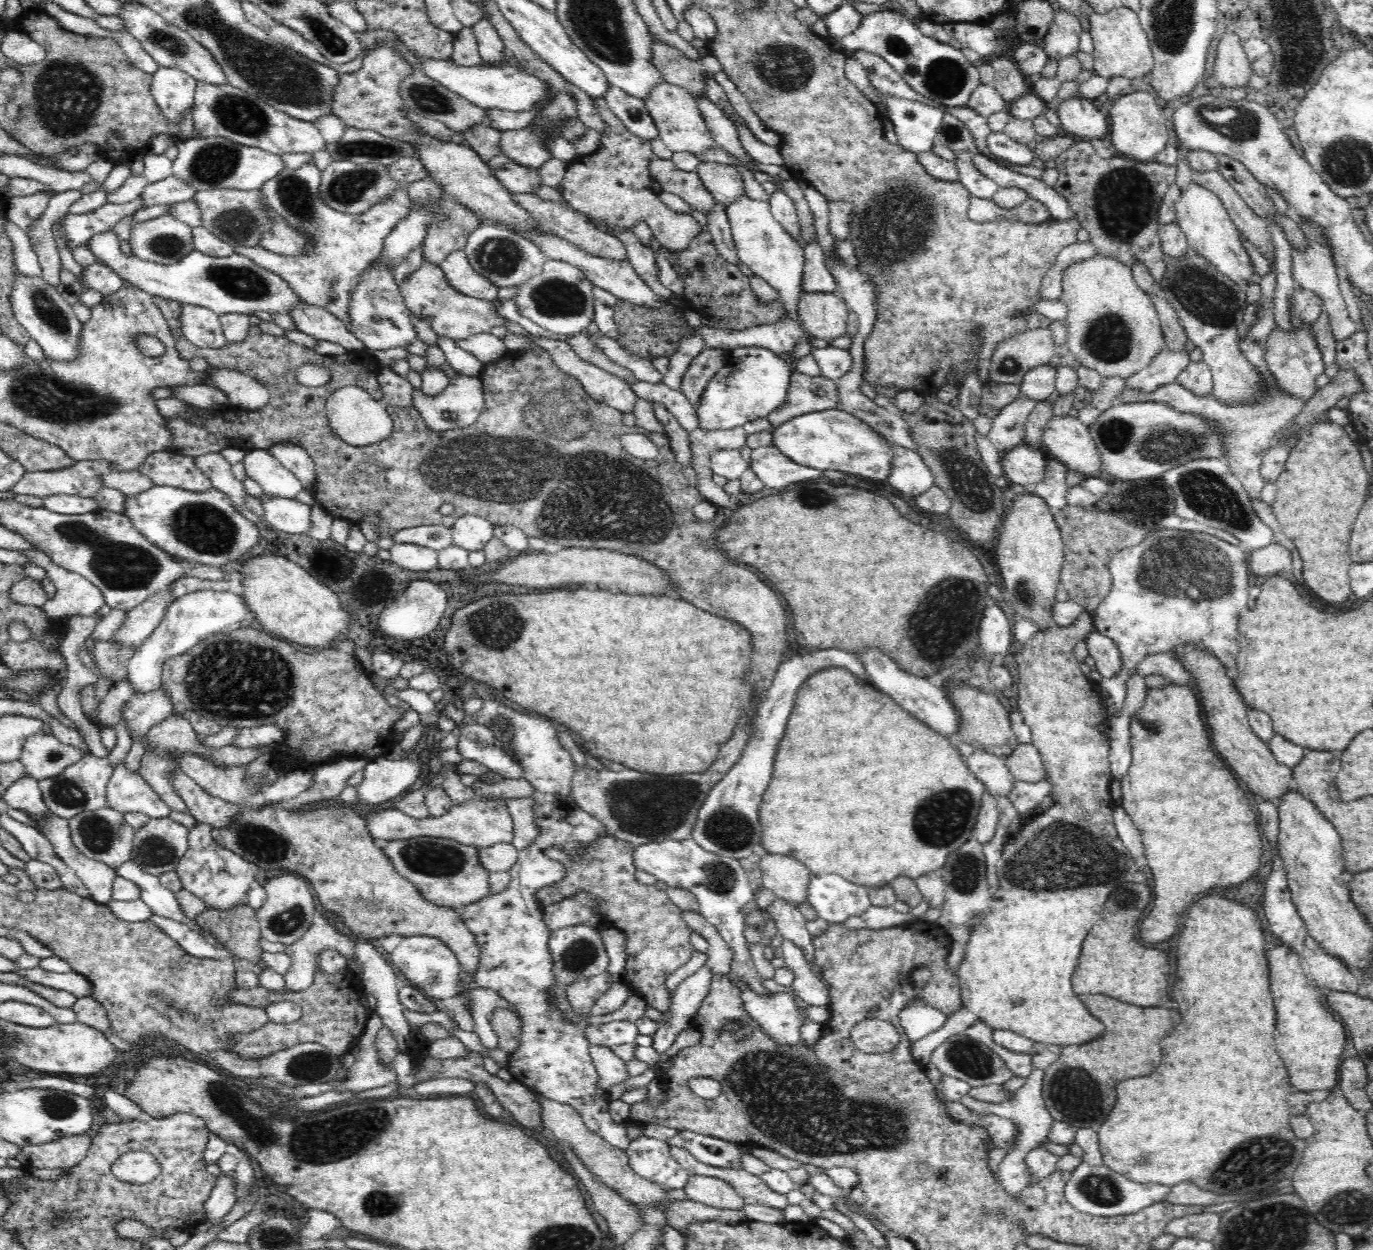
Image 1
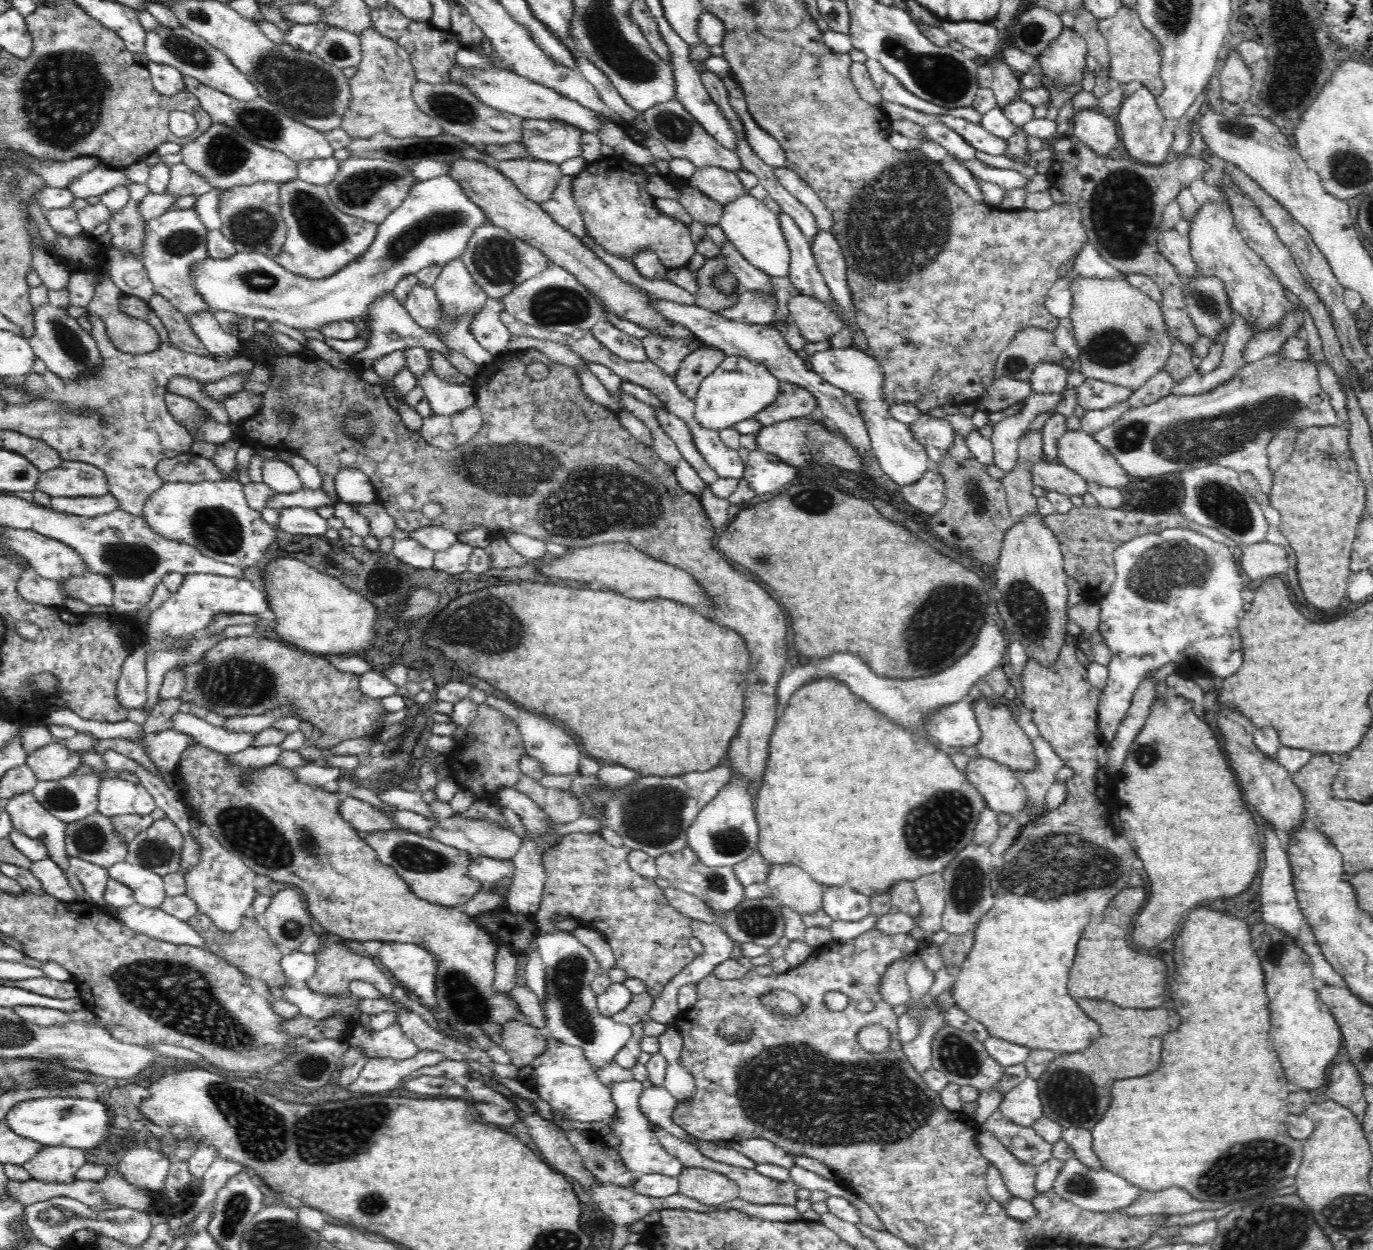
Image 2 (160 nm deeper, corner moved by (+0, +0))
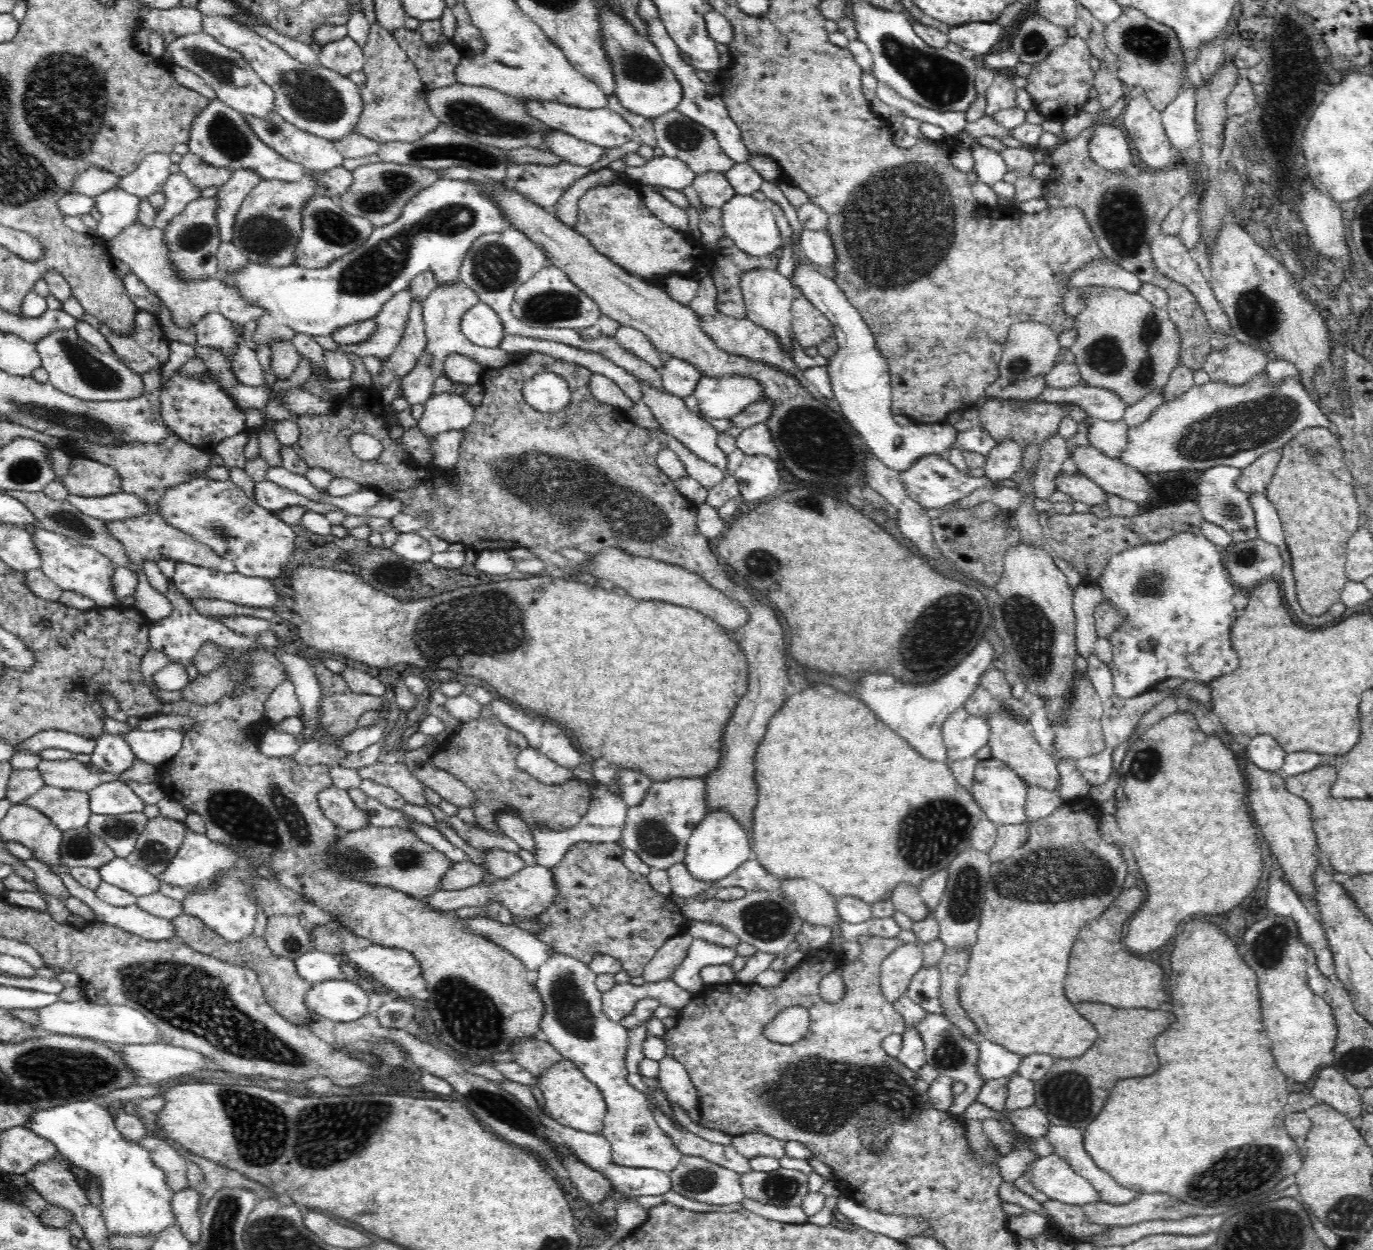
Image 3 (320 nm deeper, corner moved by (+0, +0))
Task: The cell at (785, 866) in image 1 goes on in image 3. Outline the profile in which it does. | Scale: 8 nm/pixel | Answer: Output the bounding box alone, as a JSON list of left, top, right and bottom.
[780,878,839,926]

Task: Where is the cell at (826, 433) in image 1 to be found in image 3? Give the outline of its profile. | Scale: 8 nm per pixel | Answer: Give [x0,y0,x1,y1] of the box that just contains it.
[735,422,779,460]

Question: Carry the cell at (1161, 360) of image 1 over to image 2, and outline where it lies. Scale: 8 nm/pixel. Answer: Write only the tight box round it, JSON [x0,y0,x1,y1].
[1126,368,1174,408]

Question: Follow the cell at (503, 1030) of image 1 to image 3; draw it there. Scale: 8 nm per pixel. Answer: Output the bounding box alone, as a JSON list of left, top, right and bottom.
[511,1038,563,1076]

